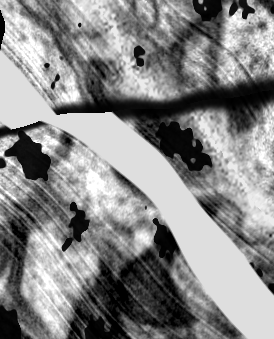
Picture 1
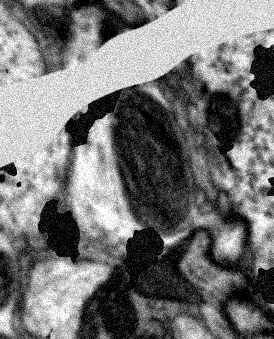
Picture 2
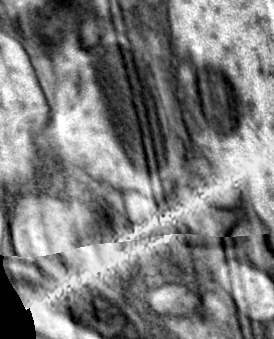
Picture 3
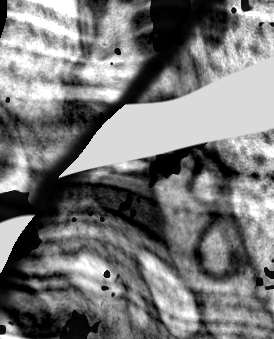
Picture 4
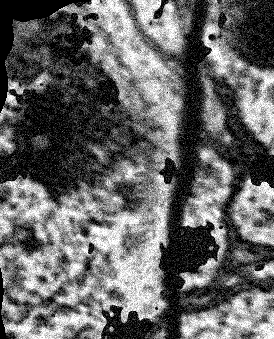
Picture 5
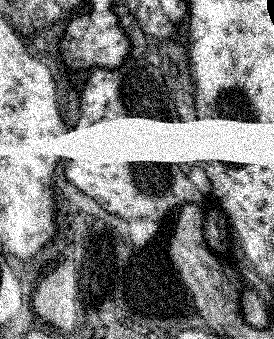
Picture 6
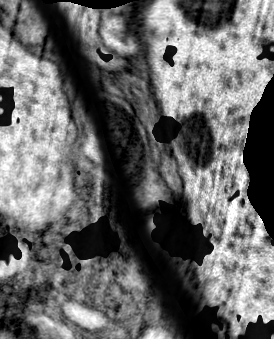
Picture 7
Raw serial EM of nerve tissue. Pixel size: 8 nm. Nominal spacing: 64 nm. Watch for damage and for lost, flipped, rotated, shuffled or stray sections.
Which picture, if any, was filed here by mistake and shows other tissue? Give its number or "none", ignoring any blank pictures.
5

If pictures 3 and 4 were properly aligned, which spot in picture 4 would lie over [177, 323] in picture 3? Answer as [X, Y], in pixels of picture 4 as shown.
[104, 313]

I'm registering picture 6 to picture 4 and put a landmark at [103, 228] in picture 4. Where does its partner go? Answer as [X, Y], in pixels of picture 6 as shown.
[143, 337]

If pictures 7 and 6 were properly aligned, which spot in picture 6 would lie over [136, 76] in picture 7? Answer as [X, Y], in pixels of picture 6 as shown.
[177, 41]

